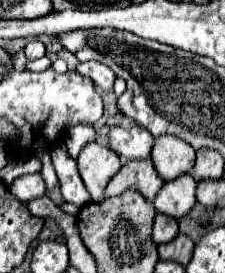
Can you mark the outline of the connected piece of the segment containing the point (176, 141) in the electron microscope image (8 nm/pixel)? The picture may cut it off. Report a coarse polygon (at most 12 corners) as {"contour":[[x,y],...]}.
{"contour":[[159,136],[151,150],[157,174],[169,182],[193,170],[195,150]]}

